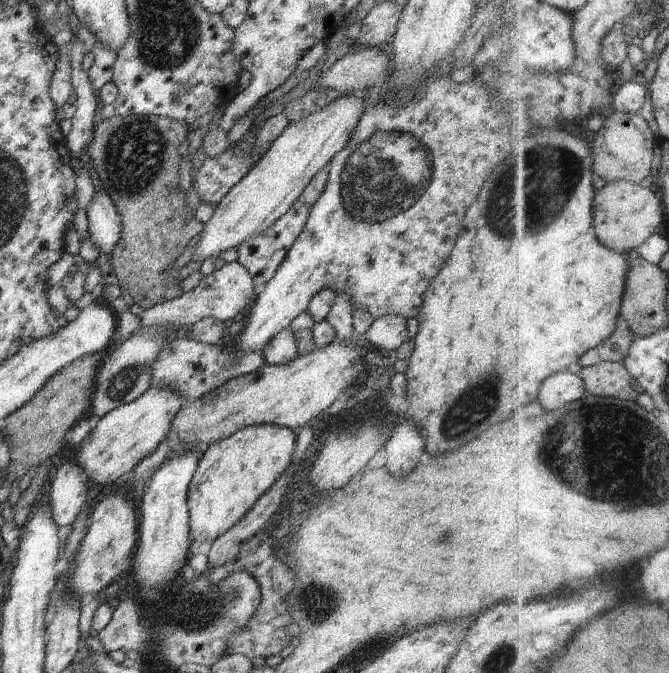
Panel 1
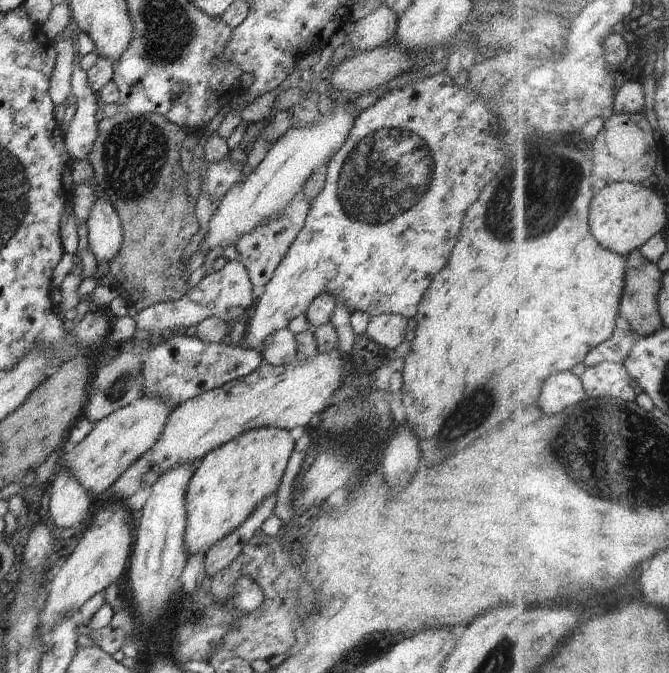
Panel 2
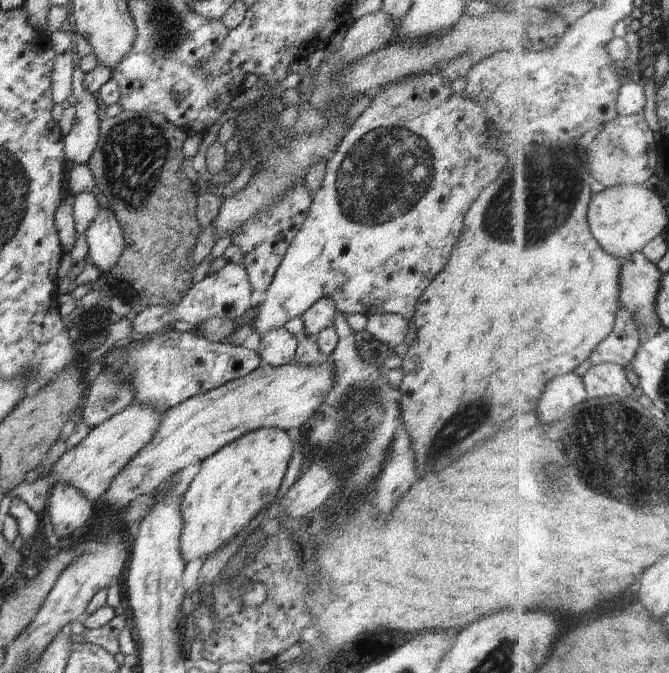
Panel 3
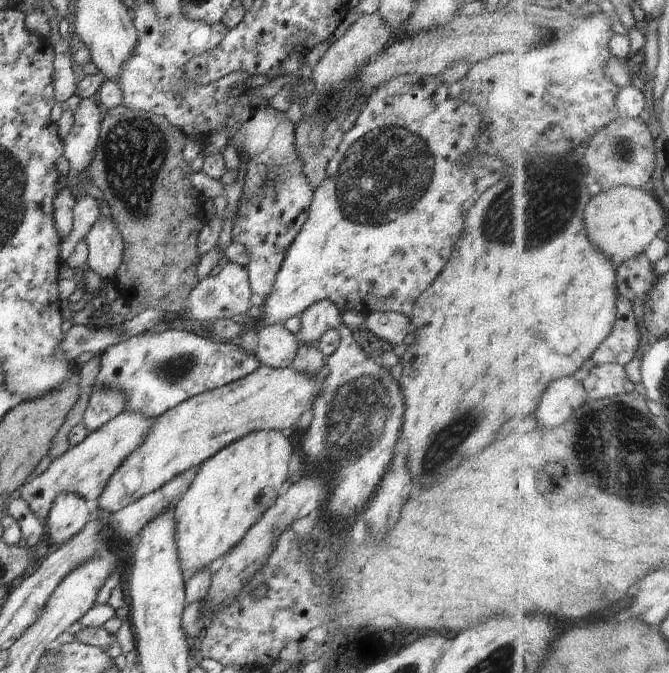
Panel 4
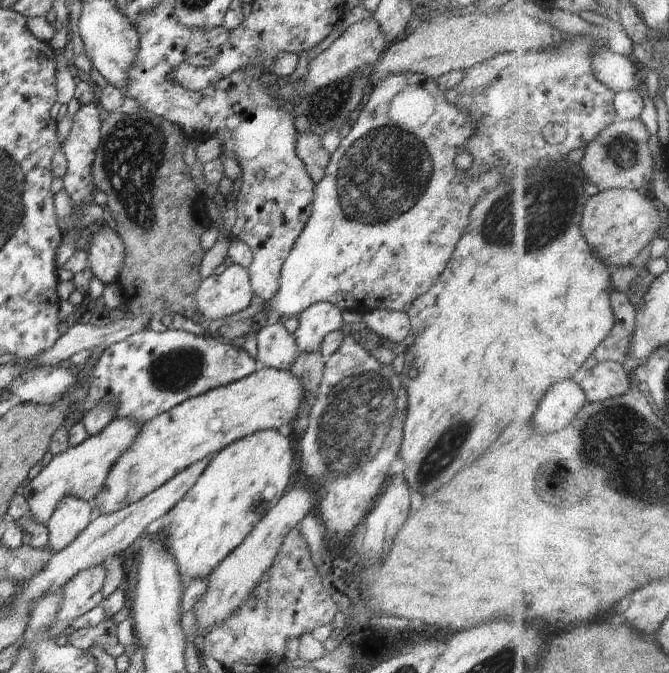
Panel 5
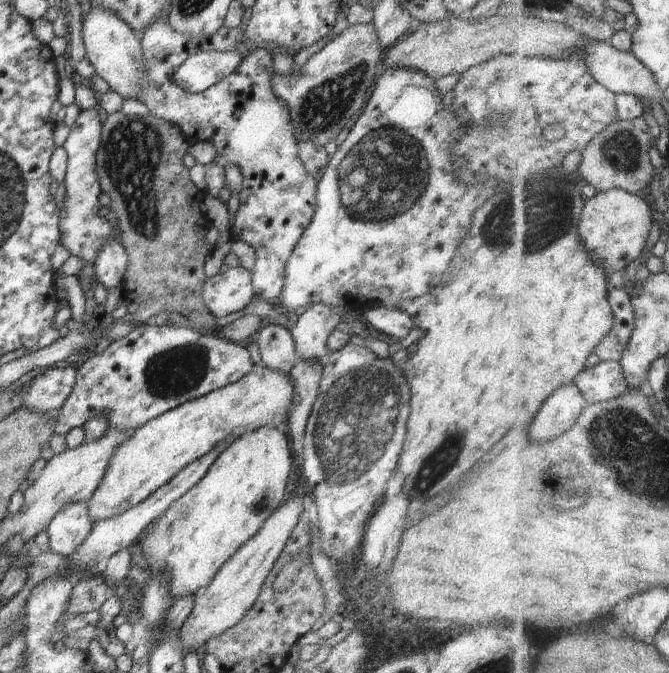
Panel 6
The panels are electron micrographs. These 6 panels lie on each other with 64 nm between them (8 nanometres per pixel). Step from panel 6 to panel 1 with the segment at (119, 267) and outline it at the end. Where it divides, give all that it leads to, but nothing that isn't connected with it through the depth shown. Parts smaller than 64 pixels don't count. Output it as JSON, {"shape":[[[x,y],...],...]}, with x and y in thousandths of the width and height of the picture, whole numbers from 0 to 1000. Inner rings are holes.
{"shape":[[[146,284],[130,309],[132,348],[148,374],[167,377],[179,357],[181,324],[164,291]]]}

